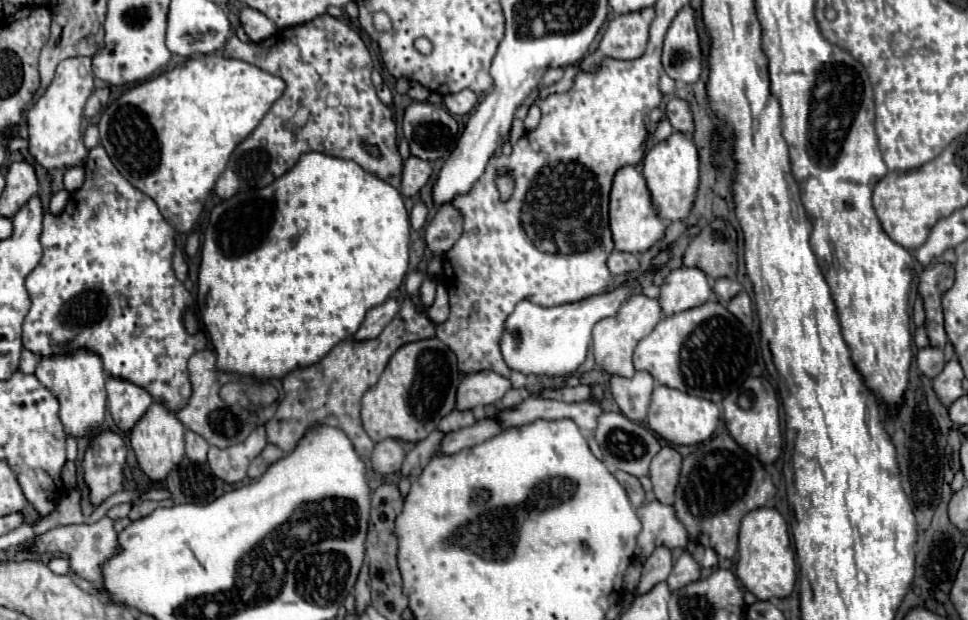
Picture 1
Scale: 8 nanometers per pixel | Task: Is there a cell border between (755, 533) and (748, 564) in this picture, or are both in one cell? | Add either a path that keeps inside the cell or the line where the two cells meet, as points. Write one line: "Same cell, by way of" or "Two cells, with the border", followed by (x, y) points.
Same cell, by way of (763, 553)

